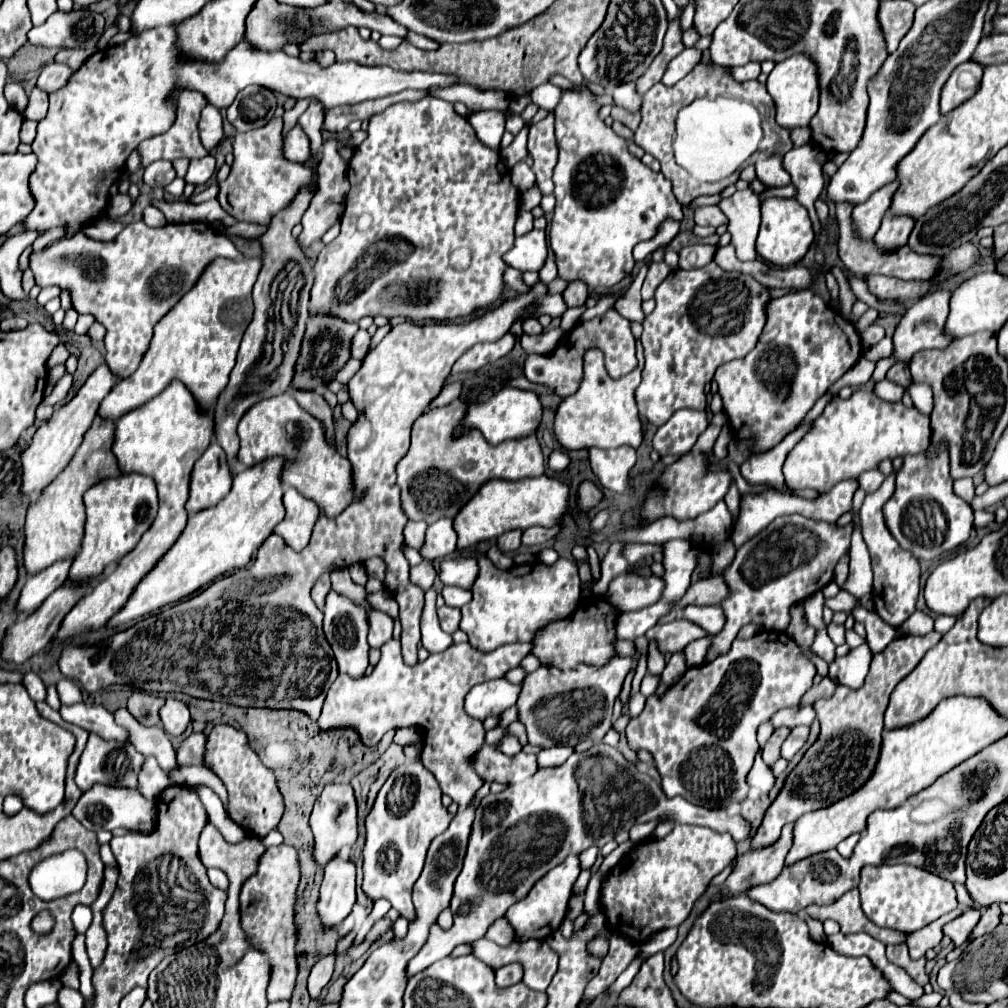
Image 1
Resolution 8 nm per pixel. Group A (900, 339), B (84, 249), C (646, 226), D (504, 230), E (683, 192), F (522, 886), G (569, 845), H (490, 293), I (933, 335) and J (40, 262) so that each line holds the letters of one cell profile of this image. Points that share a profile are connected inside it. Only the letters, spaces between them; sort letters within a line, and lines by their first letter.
A I
B J
C
D H
E
F G

